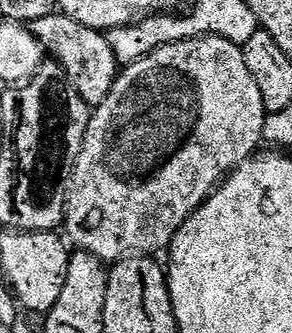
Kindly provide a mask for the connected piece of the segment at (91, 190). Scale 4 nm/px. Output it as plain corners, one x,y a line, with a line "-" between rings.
198,35
185,41
161,45
153,53
141,57
141,61
122,68
118,72
112,91
92,110
91,120
85,129
81,153
77,157
77,165
73,169
71,186
67,193
66,238
78,250
93,253
93,257
103,260
107,265
114,264
128,253
154,256
155,251
166,252
177,229
185,225
188,217
211,196
212,191
231,172
237,170
246,159
250,159
260,150
267,116
265,101
261,101
261,92
257,90
257,81
253,81
253,73
249,73
249,65
245,65
242,46
220,35

